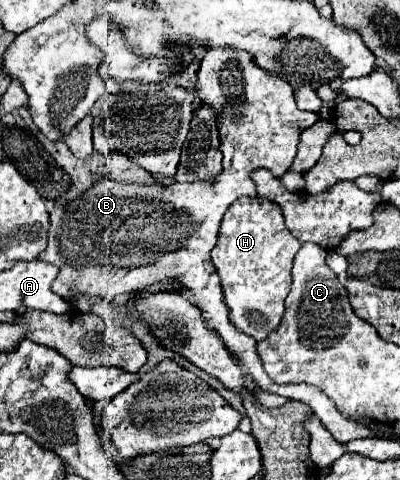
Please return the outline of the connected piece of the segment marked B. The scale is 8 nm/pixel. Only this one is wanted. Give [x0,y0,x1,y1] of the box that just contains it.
[36,49,372,443]

